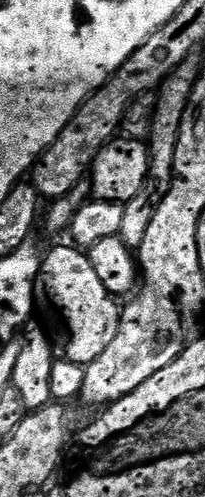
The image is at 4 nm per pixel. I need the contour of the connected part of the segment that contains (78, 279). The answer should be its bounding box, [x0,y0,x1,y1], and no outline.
[40,246,120,365]

